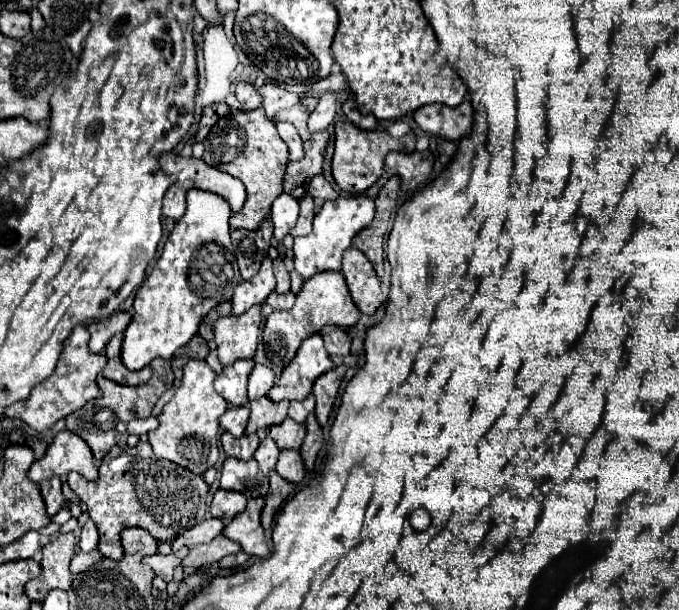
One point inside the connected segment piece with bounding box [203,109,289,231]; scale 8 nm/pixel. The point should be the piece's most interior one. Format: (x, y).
(246, 145)

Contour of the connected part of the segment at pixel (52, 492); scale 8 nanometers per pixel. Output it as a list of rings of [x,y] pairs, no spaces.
[[[51,477],[51,479],[45,479],[39,483],[39,489],[43,493],[43,499],[45,499],[45,507],[47,507],[47,515],[53,517],[55,513],[59,513],[67,499],[65,495],[61,493],[61,479],[59,477]]]

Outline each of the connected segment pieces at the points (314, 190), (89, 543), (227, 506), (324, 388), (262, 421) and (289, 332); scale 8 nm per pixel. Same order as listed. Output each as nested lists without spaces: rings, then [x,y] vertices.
[[[315,175],[309,183],[309,195],[315,199],[337,199],[337,191],[327,183],[323,175]]]
[[[89,519],[83,525],[81,539],[79,539],[79,547],[81,547],[81,551],[93,551],[93,549],[97,549],[97,545],[99,545],[99,533],[97,533],[95,523]]]
[[[217,489],[211,501],[211,515],[217,519],[223,519],[223,523],[229,523],[245,507],[247,507],[247,497],[243,493]]]
[[[341,365],[341,367],[333,367],[331,371],[323,373],[323,377],[319,377],[313,385],[313,395],[317,399],[317,405],[315,405],[315,415],[317,415],[317,421],[321,425],[327,423],[329,419],[329,413],[337,401],[337,393],[339,393],[339,385],[343,381],[343,375],[345,375],[347,367]]]
[[[267,397],[253,401],[251,403],[251,417],[249,417],[245,433],[255,433],[259,427],[279,425],[287,417],[287,405],[289,405],[289,401],[273,403]]]
[[[335,271],[335,273],[317,273],[315,277],[311,277],[303,289],[297,295],[297,303],[289,309],[289,311],[273,311],[267,321],[265,321],[265,329],[263,329],[263,347],[265,347],[265,355],[267,359],[273,363],[273,367],[277,371],[285,369],[293,357],[297,355],[299,345],[311,337],[313,333],[319,333],[325,325],[335,325],[335,327],[343,327],[349,329],[359,321],[359,309],[355,307],[349,289],[345,285],[345,277]]]

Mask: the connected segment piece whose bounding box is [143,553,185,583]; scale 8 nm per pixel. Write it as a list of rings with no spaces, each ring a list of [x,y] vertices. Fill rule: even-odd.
[[[155,553],[151,557],[145,557],[143,563],[147,563],[165,583],[169,583],[173,579],[173,571],[177,565],[181,565],[185,553],[171,553],[171,555],[161,555],[161,553]]]

